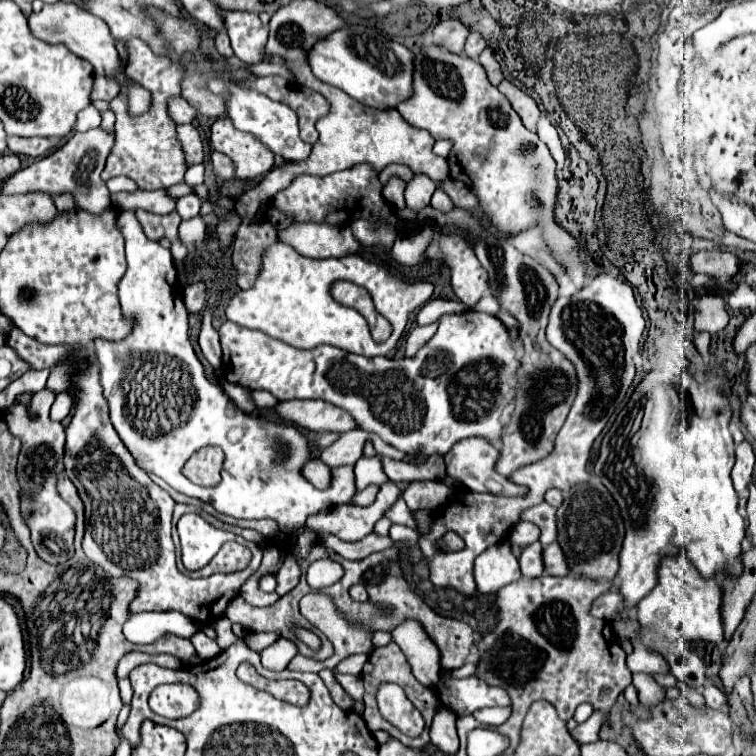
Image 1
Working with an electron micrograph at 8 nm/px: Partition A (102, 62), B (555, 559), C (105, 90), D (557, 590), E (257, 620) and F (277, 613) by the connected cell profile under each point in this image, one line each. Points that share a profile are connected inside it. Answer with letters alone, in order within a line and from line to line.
A
B
C
D
E F

